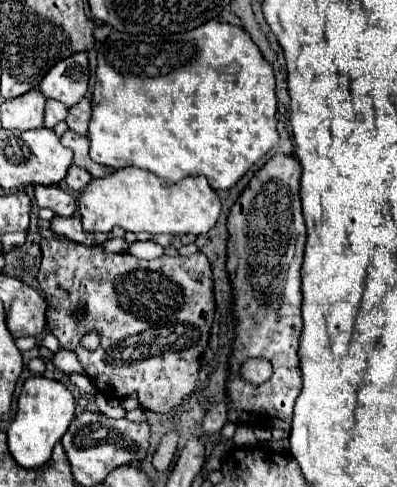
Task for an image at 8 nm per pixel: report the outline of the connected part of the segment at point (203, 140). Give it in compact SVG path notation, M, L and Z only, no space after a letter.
M208 21L192 31L176 33L176 35L168 35L168 37L132 35L132 33L112 31L98 49L98 69L96 69L96 85L94 85L94 97L92 97L92 119L90 119L88 139L90 139L90 157L100 165L108 165L112 169L142 167L172 183L176 183L188 175L204 175L214 191L230 189L262 155L266 155L278 143L276 123L278 121L276 121L276 93L274 93L272 65L262 57L260 49L254 45L250 35L242 27L236 27L230 23Z

